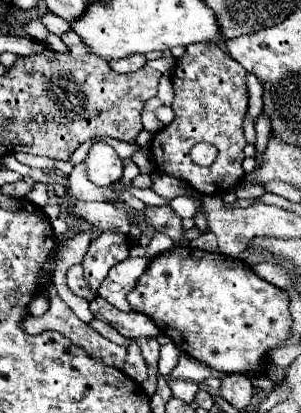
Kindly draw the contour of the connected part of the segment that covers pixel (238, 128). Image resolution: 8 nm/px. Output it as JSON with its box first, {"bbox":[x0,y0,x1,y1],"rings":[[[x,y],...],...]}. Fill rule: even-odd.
{"bbox":[151,43,247,195],"rings":[[[195,43],[187,47],[185,55],[177,61],[177,67],[171,75],[175,87],[175,121],[153,135],[151,139],[151,155],[161,173],[173,175],[203,195],[213,195],[219,191],[233,189],[243,177],[243,115],[247,111],[247,85],[245,85],[245,69],[231,59],[225,51],[221,51],[213,43]],[[205,141],[219,149],[217,159],[211,167],[199,167],[191,161],[189,151],[195,143]]]}

